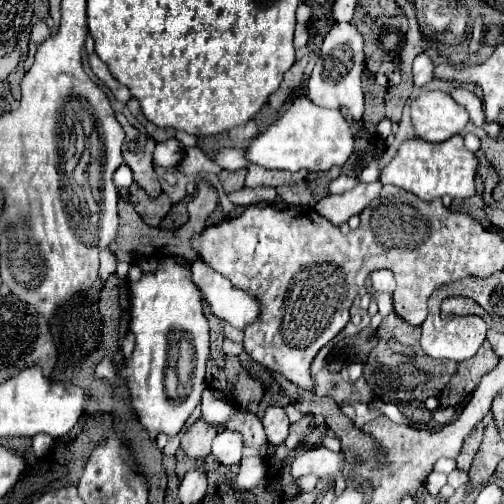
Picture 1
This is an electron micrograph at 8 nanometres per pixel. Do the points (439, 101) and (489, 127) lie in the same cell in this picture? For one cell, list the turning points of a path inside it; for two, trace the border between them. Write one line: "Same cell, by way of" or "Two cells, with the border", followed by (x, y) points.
Two cells, with the border (451, 94), (466, 108), (471, 124)

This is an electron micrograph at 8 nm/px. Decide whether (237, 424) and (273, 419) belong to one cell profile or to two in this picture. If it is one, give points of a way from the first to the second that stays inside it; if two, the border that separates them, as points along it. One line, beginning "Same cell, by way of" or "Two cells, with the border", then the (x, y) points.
Two cells, with the border (261, 420), (266, 436), (268, 437), (269, 443), (271, 445)

